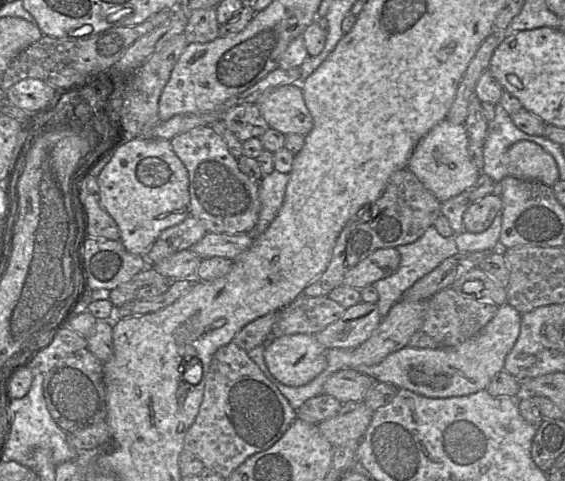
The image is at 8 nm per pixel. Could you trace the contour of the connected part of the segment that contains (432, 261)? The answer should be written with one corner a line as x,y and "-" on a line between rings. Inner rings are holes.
433,225
427,228
424,234
416,241
410,244
398,245
395,248
400,254
400,264
397,270
391,276
372,284
378,292
377,306
382,317
388,314
391,307
402,298
403,293
416,281
434,270
445,259
459,252
455,238
443,237

